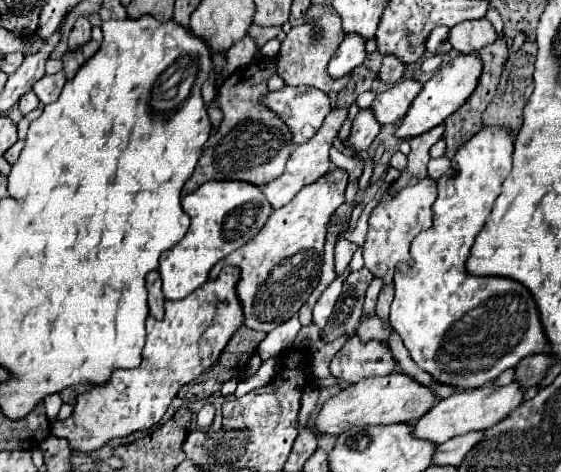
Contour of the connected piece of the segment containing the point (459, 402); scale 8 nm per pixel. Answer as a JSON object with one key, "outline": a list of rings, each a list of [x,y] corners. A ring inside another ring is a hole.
{"outline":[[[511,382],[507,386],[481,386],[481,390],[467,390],[467,392],[457,392],[449,398],[443,398],[433,406],[421,420],[415,422],[415,436],[425,438],[437,444],[447,442],[453,436],[467,434],[471,430],[487,430],[493,426],[493,422],[499,422],[505,418],[505,414],[511,414],[521,402],[525,400],[525,390],[517,390],[517,382]]]}

